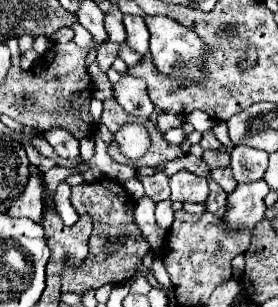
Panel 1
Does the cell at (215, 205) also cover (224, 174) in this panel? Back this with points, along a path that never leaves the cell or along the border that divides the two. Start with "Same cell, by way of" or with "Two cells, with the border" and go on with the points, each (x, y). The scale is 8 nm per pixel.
Two cells, with the border (211, 177), (212, 180), (214, 182), (217, 182), (222, 187), (222, 190), (224, 190), (225, 193), (227, 193)

